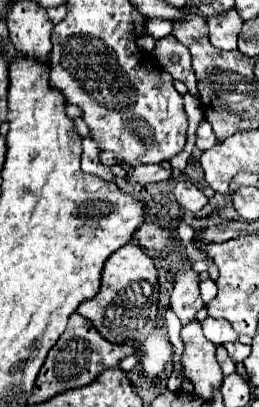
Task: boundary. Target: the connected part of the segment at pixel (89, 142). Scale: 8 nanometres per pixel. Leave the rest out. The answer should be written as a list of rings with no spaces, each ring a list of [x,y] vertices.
[[[82,138],[82,170],[86,174],[100,176],[102,180],[112,180],[112,172],[108,166],[102,166],[98,160],[98,146],[92,138]]]

